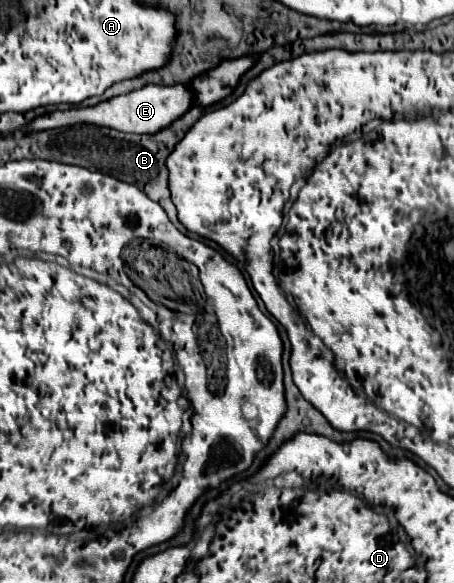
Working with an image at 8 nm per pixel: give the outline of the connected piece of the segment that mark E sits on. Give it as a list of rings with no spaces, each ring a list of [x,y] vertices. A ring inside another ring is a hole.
[[[149,84],[141,90],[129,92],[125,96],[111,98],[107,102],[101,102],[91,108],[77,108],[77,110],[63,110],[63,112],[49,112],[43,116],[37,116],[27,124],[23,132],[39,132],[39,130],[49,130],[49,128],[61,128],[77,122],[87,122],[87,124],[103,124],[107,128],[115,128],[119,132],[133,132],[133,134],[153,134],[163,130],[167,124],[171,124],[175,118],[183,116],[191,108],[191,96],[187,96],[187,86],[177,84],[175,88],[167,86],[157,86]]]

